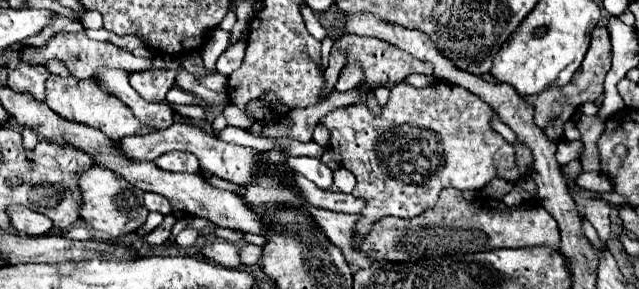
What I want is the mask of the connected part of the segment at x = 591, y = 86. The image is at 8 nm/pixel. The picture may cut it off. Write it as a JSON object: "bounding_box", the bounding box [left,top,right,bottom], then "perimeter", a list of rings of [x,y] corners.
{"bounding_box":[525,26,611,142],"perimeter":[[[597,26],[591,36],[591,46],[585,54],[581,68],[575,72],[573,80],[561,88],[549,88],[539,92],[537,96],[527,96],[525,100],[535,106],[535,124],[549,136],[551,142],[563,140],[563,124],[577,112],[577,108],[585,102],[595,102],[603,94],[603,80],[611,68],[611,40],[607,28]]]}

